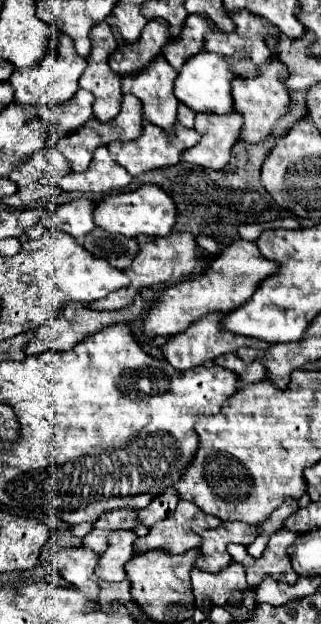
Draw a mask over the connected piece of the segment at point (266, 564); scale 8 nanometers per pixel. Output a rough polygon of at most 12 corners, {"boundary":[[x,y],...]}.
{"boundary":[[275,532],[261,556],[261,570],[247,570],[247,584],[265,576],[293,584],[287,556],[297,532]]}

